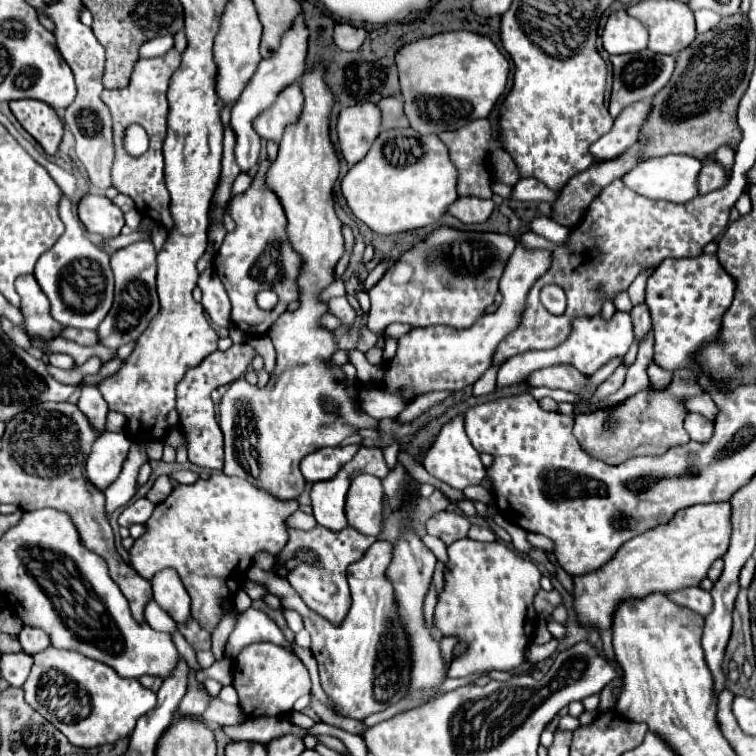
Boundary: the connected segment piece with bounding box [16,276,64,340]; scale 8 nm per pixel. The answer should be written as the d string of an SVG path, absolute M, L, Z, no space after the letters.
M22 276L16 280L16 292L20 294L20 312L24 316L24 328L32 336L56 338L64 326L50 318L48 298L42 294L34 276Z

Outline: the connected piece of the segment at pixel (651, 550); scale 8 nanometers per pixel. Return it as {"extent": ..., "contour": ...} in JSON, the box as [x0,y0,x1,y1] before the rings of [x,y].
{"extent":[572,502,730,630],"contour":[[[714,502],[680,510],[672,522],[624,542],[602,568],[574,578],[572,598],[578,624],[590,630],[610,630],[614,612],[624,600],[698,586],[712,562],[726,554],[730,532],[730,502]]]}

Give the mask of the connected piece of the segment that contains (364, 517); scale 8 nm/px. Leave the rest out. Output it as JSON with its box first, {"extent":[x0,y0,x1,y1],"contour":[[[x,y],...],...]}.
{"extent":[346,474,384,536],"contour":[[[360,474],[352,480],[346,498],[348,524],[366,536],[378,536],[384,518],[382,480],[372,474]]]}

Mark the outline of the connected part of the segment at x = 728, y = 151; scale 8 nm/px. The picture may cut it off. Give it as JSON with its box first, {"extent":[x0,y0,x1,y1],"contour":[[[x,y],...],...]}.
{"extent":[715,146,735,177],"contour":[[[730,146],[720,147],[716,154],[715,160],[717,160],[724,167],[728,177],[732,174],[732,168],[734,164],[735,151]]]}

